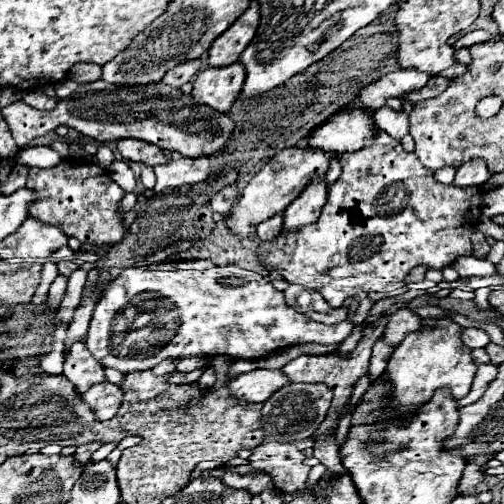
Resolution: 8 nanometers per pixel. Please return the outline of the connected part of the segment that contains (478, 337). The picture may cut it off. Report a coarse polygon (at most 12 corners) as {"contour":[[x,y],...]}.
{"contour":[[465,329],[461,341],[467,347],[491,343],[483,329]]}

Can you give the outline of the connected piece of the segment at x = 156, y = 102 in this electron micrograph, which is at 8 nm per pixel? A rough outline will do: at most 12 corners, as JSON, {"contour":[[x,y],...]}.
{"contour":[[165,83],[79,85],[51,111],[1,115],[19,147],[77,129],[141,139],[193,159],[217,155],[229,115]]}

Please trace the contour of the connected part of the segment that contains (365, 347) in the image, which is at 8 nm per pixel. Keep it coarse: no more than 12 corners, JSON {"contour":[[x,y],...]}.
{"contour":[[387,315],[371,323],[357,347],[341,357],[301,355],[283,371],[291,381],[323,383],[333,391],[325,431],[339,419]]}

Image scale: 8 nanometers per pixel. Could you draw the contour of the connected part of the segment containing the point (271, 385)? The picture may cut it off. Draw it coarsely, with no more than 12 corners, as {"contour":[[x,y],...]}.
{"contour":[[257,369],[229,383],[231,395],[263,403],[287,383],[283,371]]}

